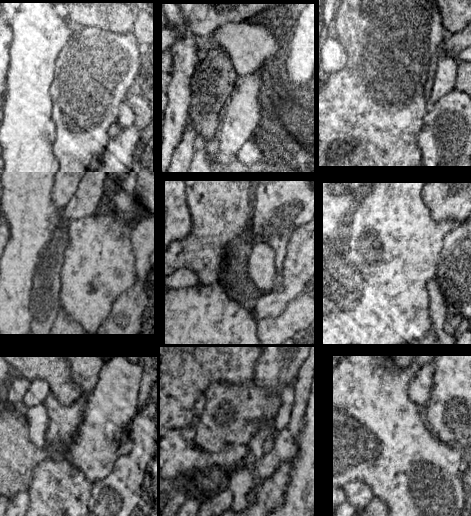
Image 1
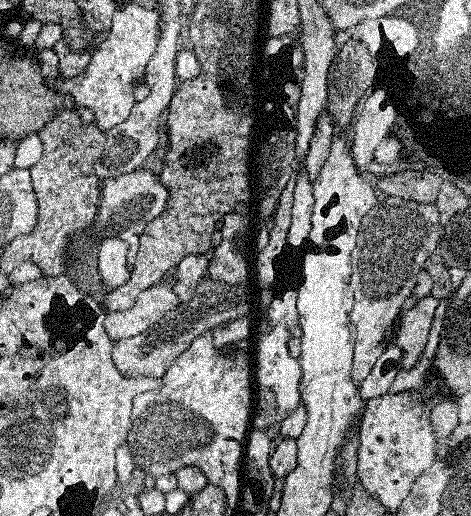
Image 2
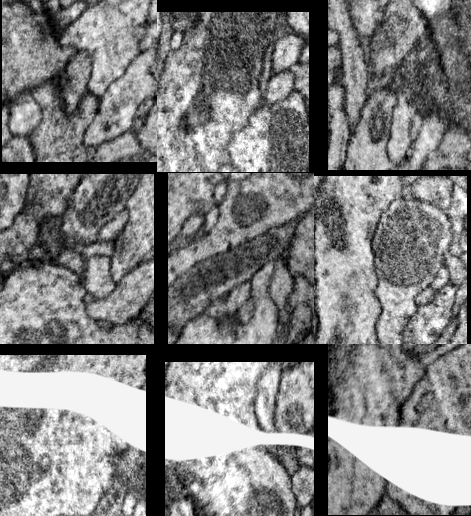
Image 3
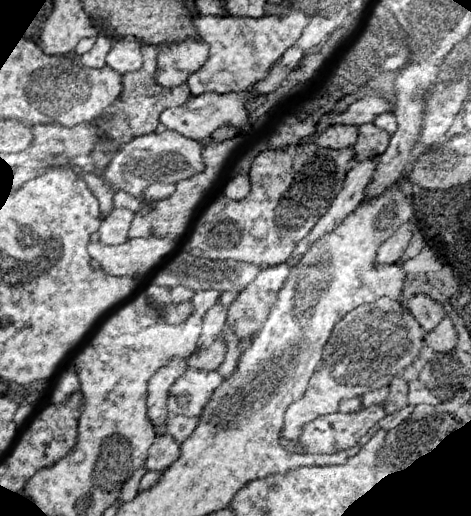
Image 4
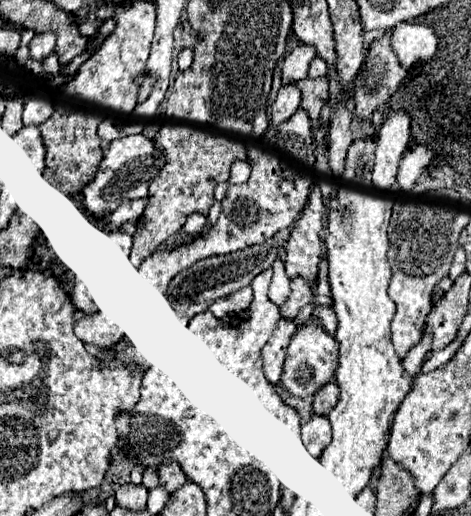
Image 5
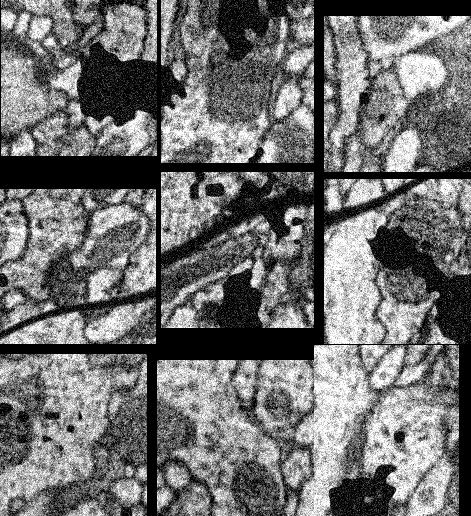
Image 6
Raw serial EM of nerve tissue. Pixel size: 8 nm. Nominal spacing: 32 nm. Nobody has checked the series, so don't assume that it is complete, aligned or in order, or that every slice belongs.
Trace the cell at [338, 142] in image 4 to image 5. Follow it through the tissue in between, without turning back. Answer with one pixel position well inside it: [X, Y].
[288, 103]

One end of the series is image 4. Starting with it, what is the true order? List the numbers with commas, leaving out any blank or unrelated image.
4, 3, 5, 6, 2, 1

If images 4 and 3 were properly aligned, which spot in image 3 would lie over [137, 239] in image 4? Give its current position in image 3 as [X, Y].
[125, 277]

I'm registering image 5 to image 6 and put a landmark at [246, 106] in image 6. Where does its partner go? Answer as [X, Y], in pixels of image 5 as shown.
[248, 102]

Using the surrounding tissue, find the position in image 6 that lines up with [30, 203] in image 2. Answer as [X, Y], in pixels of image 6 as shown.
[21, 232]

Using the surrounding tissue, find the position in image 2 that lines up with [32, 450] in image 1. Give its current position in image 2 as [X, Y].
[44, 94]

